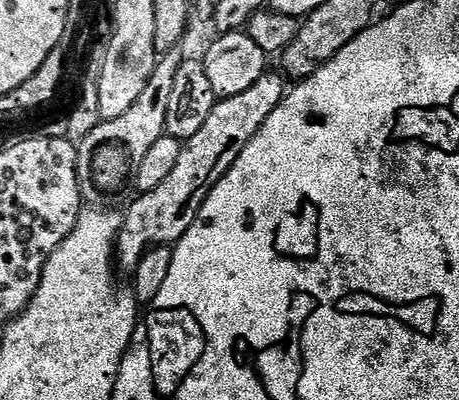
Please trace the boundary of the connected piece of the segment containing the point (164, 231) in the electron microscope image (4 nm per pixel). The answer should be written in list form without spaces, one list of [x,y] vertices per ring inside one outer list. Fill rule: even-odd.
[[[267,71],[256,82],[256,86],[248,86],[244,94],[221,97],[215,103],[212,114],[208,114],[208,122],[204,122],[199,132],[192,134],[192,138],[183,143],[180,159],[172,174],[168,174],[168,178],[164,178],[164,182],[160,182],[156,190],[141,193],[137,197],[139,200],[132,201],[130,209],[125,209],[116,245],[116,264],[121,271],[123,268],[126,274],[133,273],[148,246],[173,246],[182,239],[198,217],[198,211],[202,209],[202,204],[216,182],[220,182],[220,178],[232,167],[236,158],[240,158],[244,146],[248,146],[260,126],[264,126],[268,114],[272,114],[272,110],[276,110],[276,106],[282,103],[288,84],[275,72]]]

